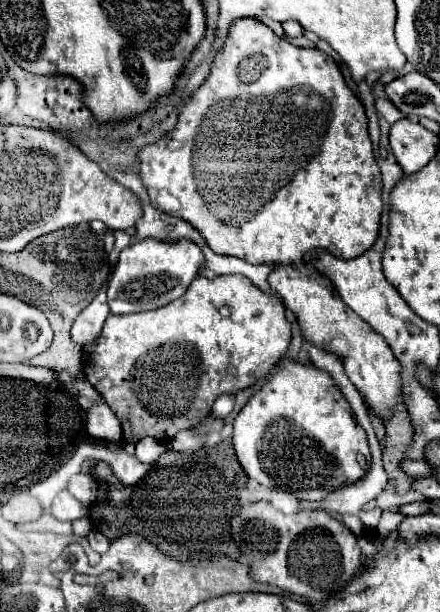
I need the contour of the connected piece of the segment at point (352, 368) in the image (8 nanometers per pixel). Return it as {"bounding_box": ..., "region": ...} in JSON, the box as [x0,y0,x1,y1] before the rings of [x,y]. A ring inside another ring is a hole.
{"bounding_box":[138,18,406,418],"region":[[[238,18],[238,20],[234,20],[230,24],[226,44],[214,56],[214,62],[210,66],[210,76],[184,102],[184,106],[182,106],[182,110],[178,114],[178,122],[176,122],[174,130],[168,136],[160,138],[156,144],[148,144],[148,146],[140,148],[138,150],[138,158],[140,158],[140,178],[142,178],[142,184],[146,186],[146,190],[150,194],[150,200],[152,200],[154,208],[158,208],[158,210],[162,210],[162,212],[166,212],[170,216],[176,216],[176,218],[192,224],[204,236],[204,240],[212,248],[212,252],[216,252],[216,254],[236,256],[236,258],[242,258],[242,260],[246,260],[250,264],[276,264],[278,266],[268,276],[270,286],[276,292],[282,294],[284,306],[290,308],[296,314],[298,326],[302,328],[304,336],[308,340],[312,340],[312,344],[318,344],[318,346],[326,348],[328,352],[334,352],[334,354],[342,356],[344,368],[346,368],[346,374],[348,374],[350,382],[356,386],[356,390],[360,392],[360,396],[364,398],[364,402],[368,404],[368,408],[370,408],[370,412],[374,416],[390,418],[394,414],[396,406],[404,404],[406,394],[402,390],[402,366],[394,358],[394,354],[388,348],[386,340],[380,334],[376,334],[366,322],[362,322],[360,316],[356,316],[352,310],[348,310],[346,304],[324,304],[324,284],[314,282],[310,278],[310,268],[306,264],[302,264],[304,252],[308,252],[312,248],[324,248],[324,250],[332,252],[332,256],[344,258],[344,260],[356,258],[356,256],[364,254],[368,248],[374,246],[374,242],[378,238],[378,232],[380,232],[382,174],[380,174],[380,168],[378,168],[378,164],[374,160],[372,142],[370,142],[370,134],[368,134],[366,110],[364,110],[364,104],[352,92],[352,88],[348,88],[342,70],[338,68],[338,64],[330,56],[326,56],[318,48],[298,48],[298,46],[292,46],[290,42],[278,38],[268,26],[264,26],[262,22],[258,22],[254,18]],[[230,102],[234,102],[234,108],[226,108],[226,104],[230,104]]]}

